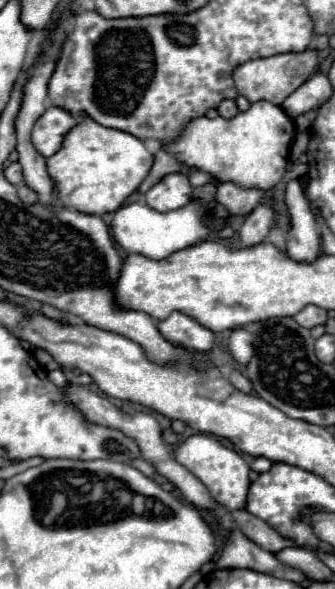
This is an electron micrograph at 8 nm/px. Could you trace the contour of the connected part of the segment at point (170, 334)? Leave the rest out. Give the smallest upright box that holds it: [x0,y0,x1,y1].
[156,312,214,354]

